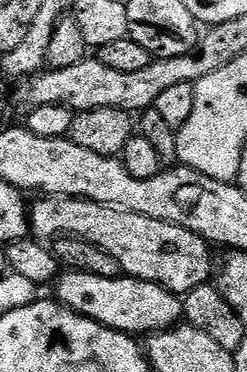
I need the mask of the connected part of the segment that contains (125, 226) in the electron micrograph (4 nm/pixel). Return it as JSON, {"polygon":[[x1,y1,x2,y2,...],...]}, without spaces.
{"polygon":[[44,196,37,200,40,201,37,204,33,203,30,208,30,232,35,239,41,242,55,242,61,238,85,240,87,244,93,244,106,254,110,254,110,258,114,258,118,262,123,275,154,282,177,294,194,290,213,279,213,245,182,226,170,222,158,222,158,218,146,218,142,214,134,214,121,208,111,208,98,202,79,200,73,196]]}

